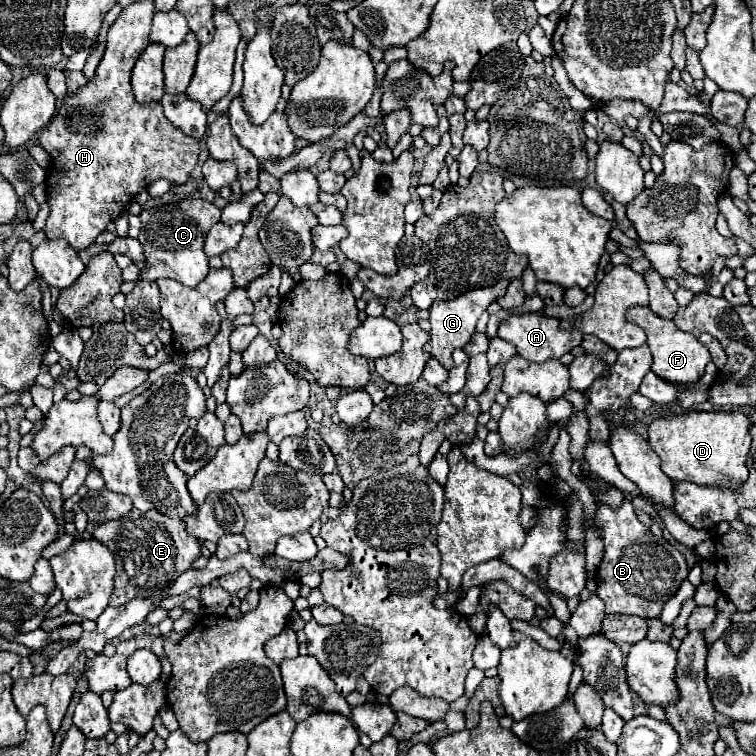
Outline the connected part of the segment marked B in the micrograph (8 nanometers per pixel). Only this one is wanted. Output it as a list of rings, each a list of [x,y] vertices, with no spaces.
[[[624,501],[620,509],[600,507],[596,517],[604,537],[604,559],[598,569],[598,597],[606,603],[606,613],[636,615],[642,619],[654,619],[662,613],[664,603],[680,589],[688,577],[688,565],[684,555],[662,537],[654,537],[650,529],[638,521],[630,501]]]

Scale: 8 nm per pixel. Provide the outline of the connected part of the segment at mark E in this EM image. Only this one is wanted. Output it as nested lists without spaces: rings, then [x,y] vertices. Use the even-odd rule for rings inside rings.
[[[132,509],[122,519],[98,525],[92,537],[104,543],[116,559],[114,591],[110,595],[112,607],[122,607],[136,597],[164,595],[164,591],[168,591],[168,587],[172,585],[172,579],[176,579],[176,575],[182,575],[182,571],[188,571],[192,561],[202,555],[200,543],[196,537],[188,535],[186,523],[164,517],[158,511],[140,513]]]

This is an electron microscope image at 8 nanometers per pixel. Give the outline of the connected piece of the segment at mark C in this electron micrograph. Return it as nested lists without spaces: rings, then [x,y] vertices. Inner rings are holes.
[[[184,199],[172,205],[146,209],[140,213],[142,229],[138,241],[144,247],[148,271],[142,279],[156,281],[158,277],[176,279],[188,287],[202,283],[210,271],[208,257],[204,255],[204,237],[220,221],[220,209],[206,199]]]

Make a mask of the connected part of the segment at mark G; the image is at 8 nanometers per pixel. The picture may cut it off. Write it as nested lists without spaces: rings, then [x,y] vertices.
[[[498,281],[496,287],[486,287],[486,289],[474,289],[474,291],[468,291],[452,301],[438,301],[432,305],[430,309],[430,323],[432,323],[432,339],[424,345],[424,349],[436,357],[446,369],[452,369],[454,361],[452,361],[452,351],[454,349],[462,349],[474,335],[476,331],[476,321],[480,319],[480,315],[486,311],[486,307],[496,301],[498,297],[502,297],[506,293],[506,287],[508,287],[510,281]]]

